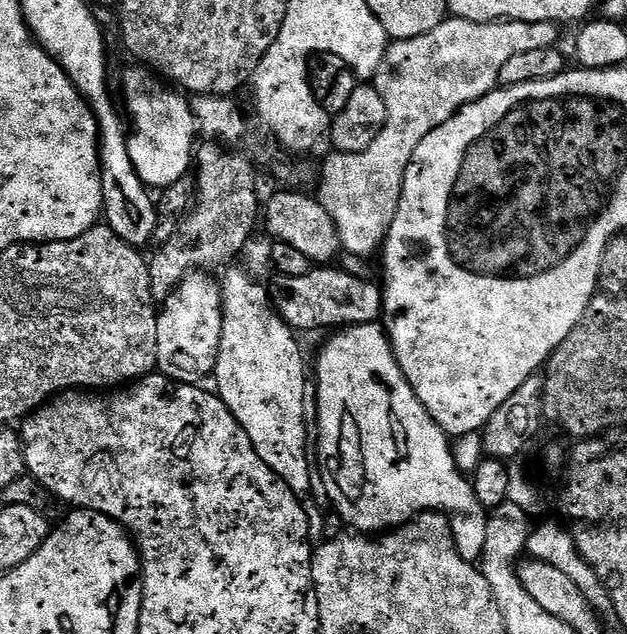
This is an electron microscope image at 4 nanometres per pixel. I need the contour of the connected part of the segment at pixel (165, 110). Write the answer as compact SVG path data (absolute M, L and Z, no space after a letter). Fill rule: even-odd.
M134 64L123 76L122 90L126 93L126 106L130 109L129 121L132 123L132 133L128 138L130 155L140 180L144 180L151 188L165 188L187 177L189 170L186 169L189 166L191 169L196 154L193 105L177 89L167 85L157 73L138 64Z

